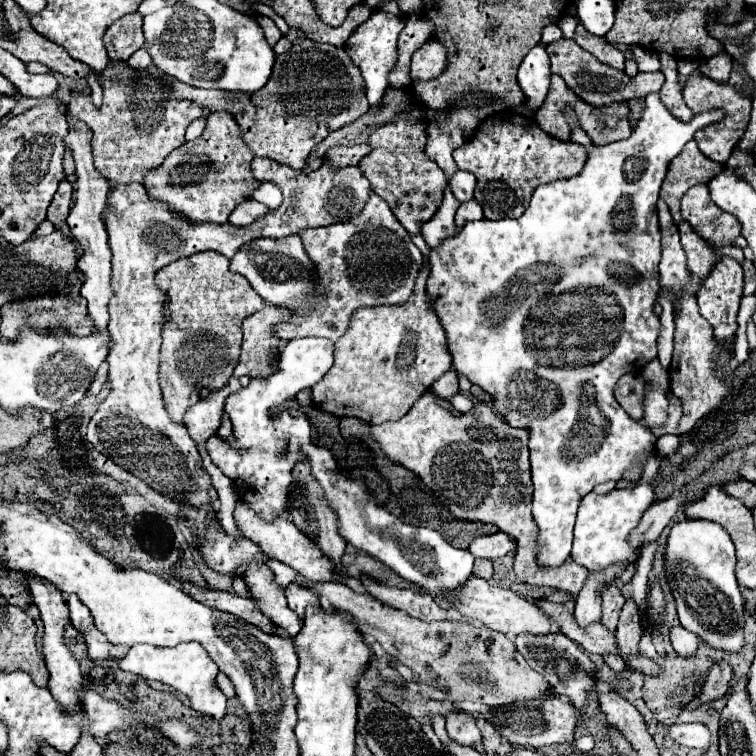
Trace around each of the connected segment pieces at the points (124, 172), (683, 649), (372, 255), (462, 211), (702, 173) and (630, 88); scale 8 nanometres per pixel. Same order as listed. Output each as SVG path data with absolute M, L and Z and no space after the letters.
M116 60L110 62L102 72L100 72L100 86L102 86L102 106L96 108L92 104L92 96L86 92L76 92L72 96L72 102L68 104L68 118L72 120L80 120L84 122L90 130L92 130L92 154L94 154L94 166L96 170L108 178L110 182L120 182L120 184L130 184L130 182L142 182L144 172L148 172L154 166L160 166L164 162L164 158L180 148L186 140L184 140L184 130L186 126L202 116L208 116L208 108L206 106L198 106L190 100L176 100L172 96L172 88L168 82L170 78L162 72L158 72L156 66L148 66L148 68L132 68L128 62L124 60Z
M676 626L676 628L670 630L670 642L672 642L672 646L674 646L674 650L676 650L678 656L682 656L682 658L692 658L692 656L696 656L698 642L700 642L700 640L698 640L696 634L688 632L686 628Z
M370 192L364 210L354 220L324 228L308 228L300 232L300 238L308 256L320 272L320 282L326 282L330 294L324 302L324 308L320 300L320 304L306 304L304 308L292 310L294 318L288 324L280 324L280 328L276 328L276 334L286 340L302 336L338 340L356 310L386 304L406 304L414 292L418 272L424 264L418 246L396 220L388 204L384 204L384 200L380 200L380 196L376 196L374 192Z
M468 200L468 202L462 202L458 212L456 212L456 226L462 228L466 222L480 220L480 218L484 218L480 204L476 200Z
M690 140L682 152L670 162L666 180L662 184L660 190L660 198L668 204L672 218L676 224L682 222L682 214L680 214L680 200L684 196L684 192L692 186L698 184L700 180L712 180L714 176L718 176L724 170L722 164L706 158L694 140Z
M562 38L558 42L552 42L546 46L546 52L552 62L552 72L562 76L566 86L584 102L592 106L610 106L616 102L628 102L632 98L644 98L650 92L660 92L664 84L662 72L638 72L636 78L630 78L626 72L614 70L600 60L596 60L590 52L580 48L574 40Z

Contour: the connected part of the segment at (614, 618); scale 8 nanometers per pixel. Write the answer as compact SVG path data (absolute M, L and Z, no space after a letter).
M614 582L604 586L600 596L602 596L602 622L606 628L614 630L618 624L618 614L624 604L624 596L622 596L618 584L614 584Z

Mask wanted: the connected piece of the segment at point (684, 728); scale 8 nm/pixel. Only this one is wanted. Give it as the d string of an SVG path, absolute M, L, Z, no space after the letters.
M674 724L666 732L680 746L690 746L698 750L710 748L710 730L704 724Z

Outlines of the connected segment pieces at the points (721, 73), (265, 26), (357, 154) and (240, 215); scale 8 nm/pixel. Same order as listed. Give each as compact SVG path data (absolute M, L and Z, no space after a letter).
M720 52L716 56L712 56L710 60L704 60L698 68L704 76L712 78L714 82L728 82L728 76L732 72L732 58L726 54L726 52Z
M258 16L256 20L258 20L258 24L262 26L262 30L264 30L264 34L266 34L268 44L270 44L270 46L274 46L274 44L282 38L282 32L278 30L278 26L276 26L270 18L266 18L266 16Z
M360 144L360 146L336 146L326 152L326 156L336 164L336 166L350 166L356 164L356 160L362 160L370 152L370 144Z
M244 200L232 214L230 214L230 224L234 226L248 226L256 222L258 218L266 216L268 208L256 200Z

